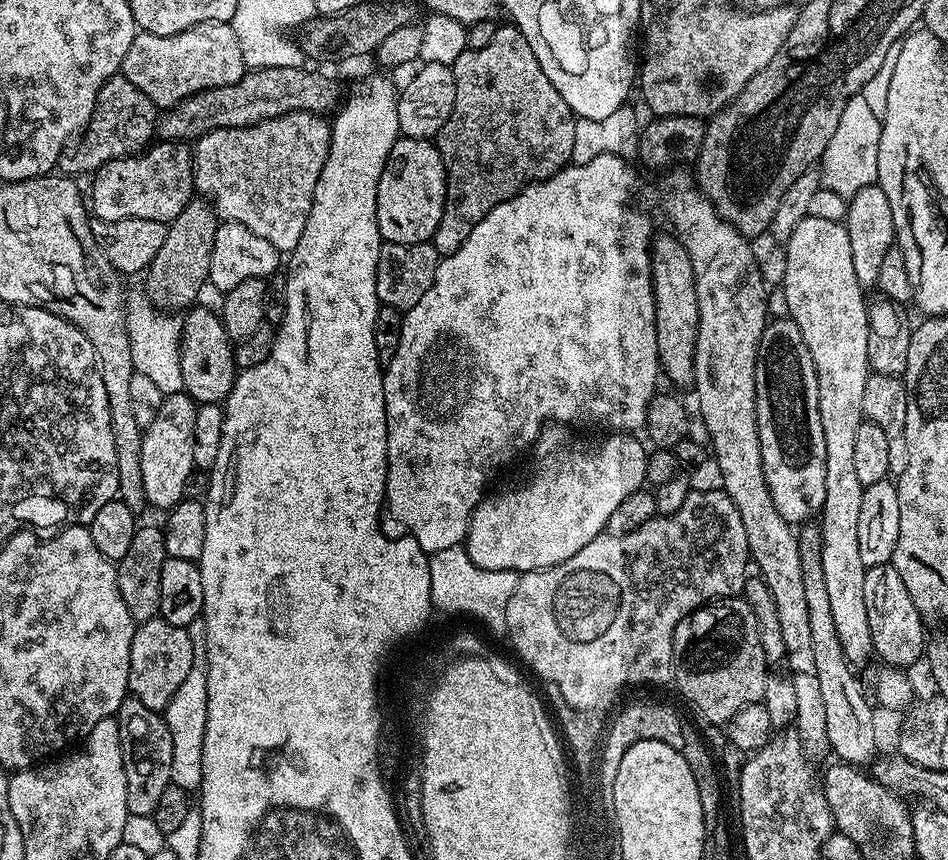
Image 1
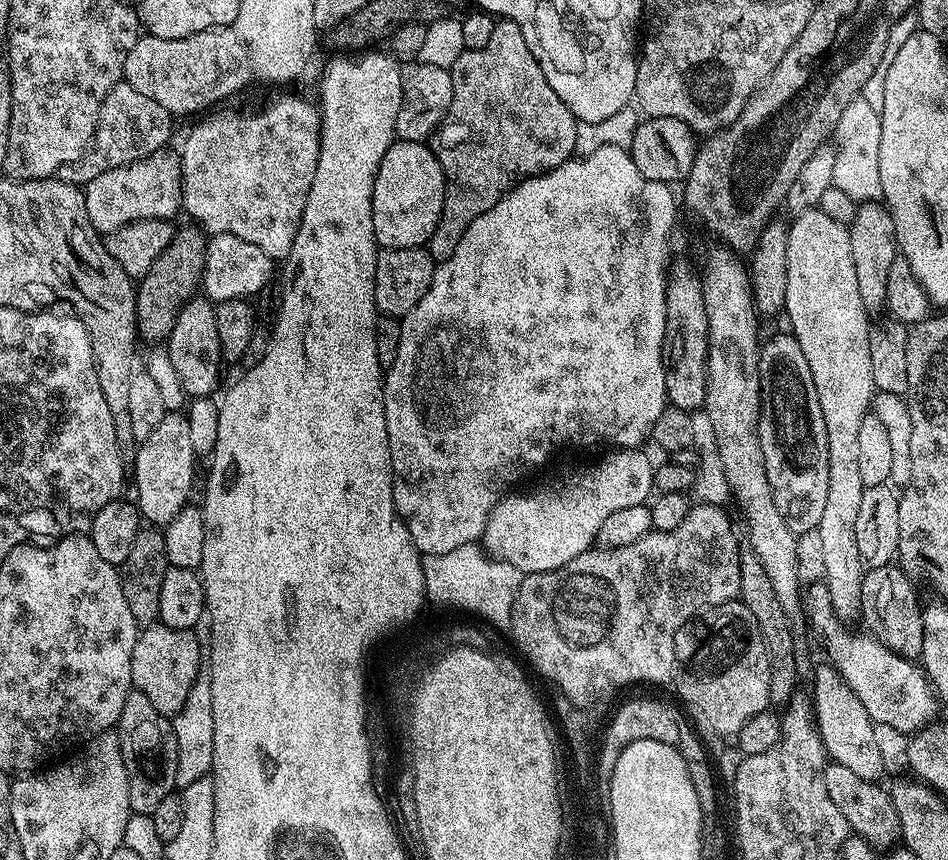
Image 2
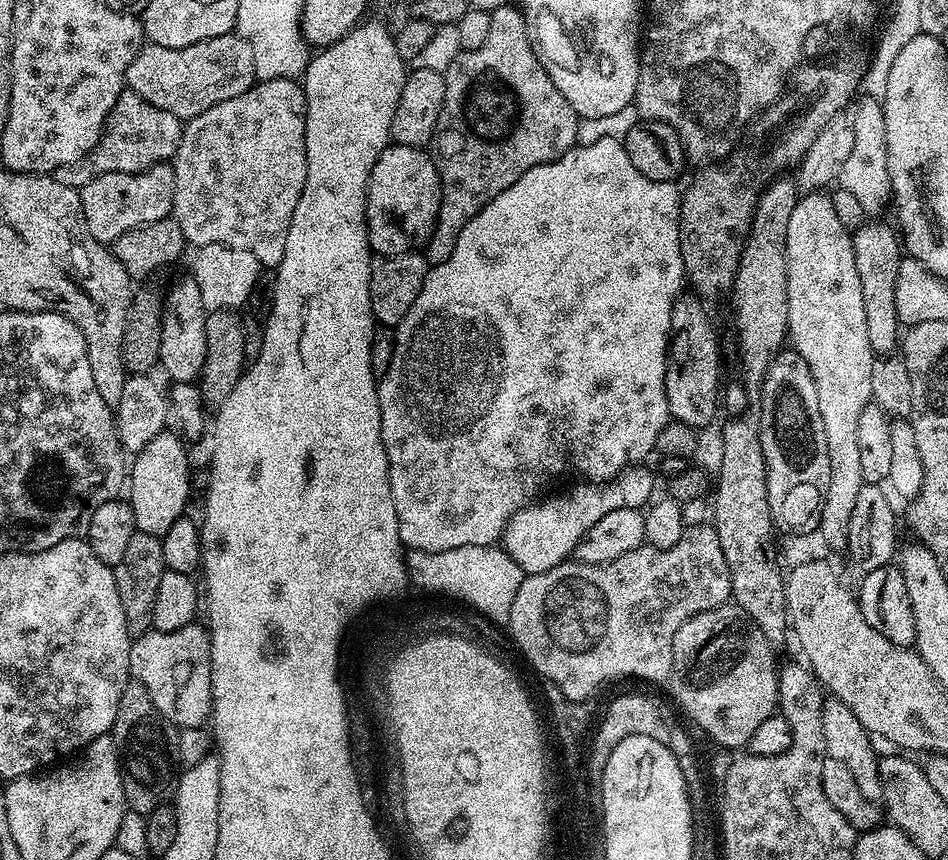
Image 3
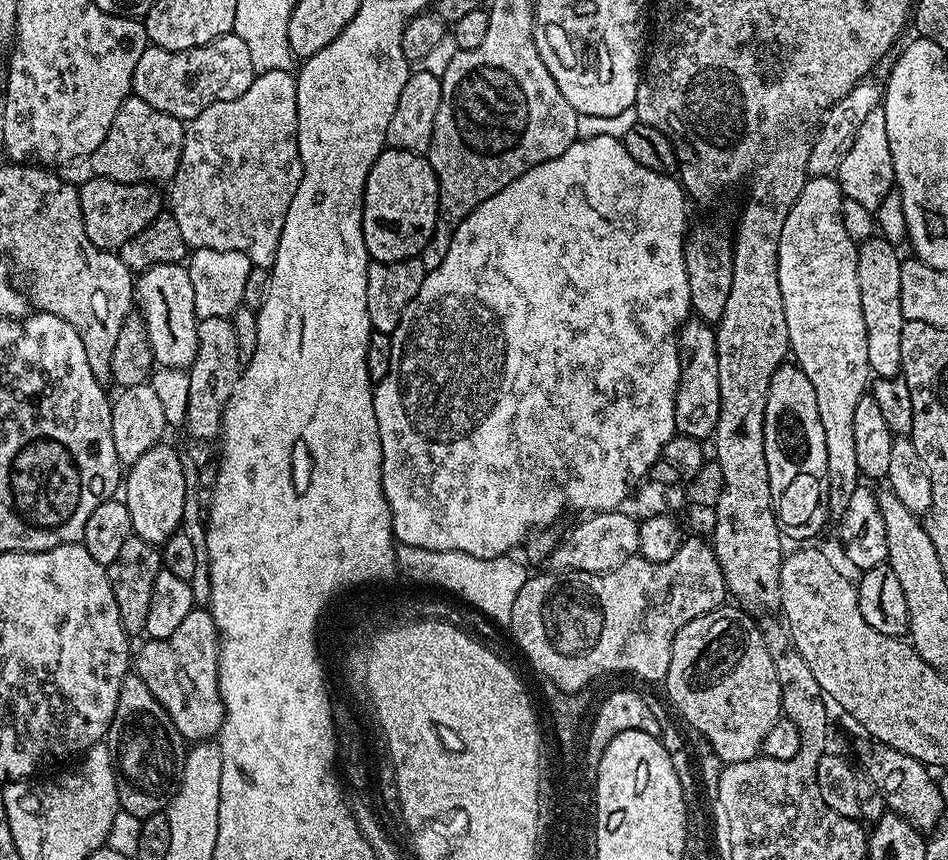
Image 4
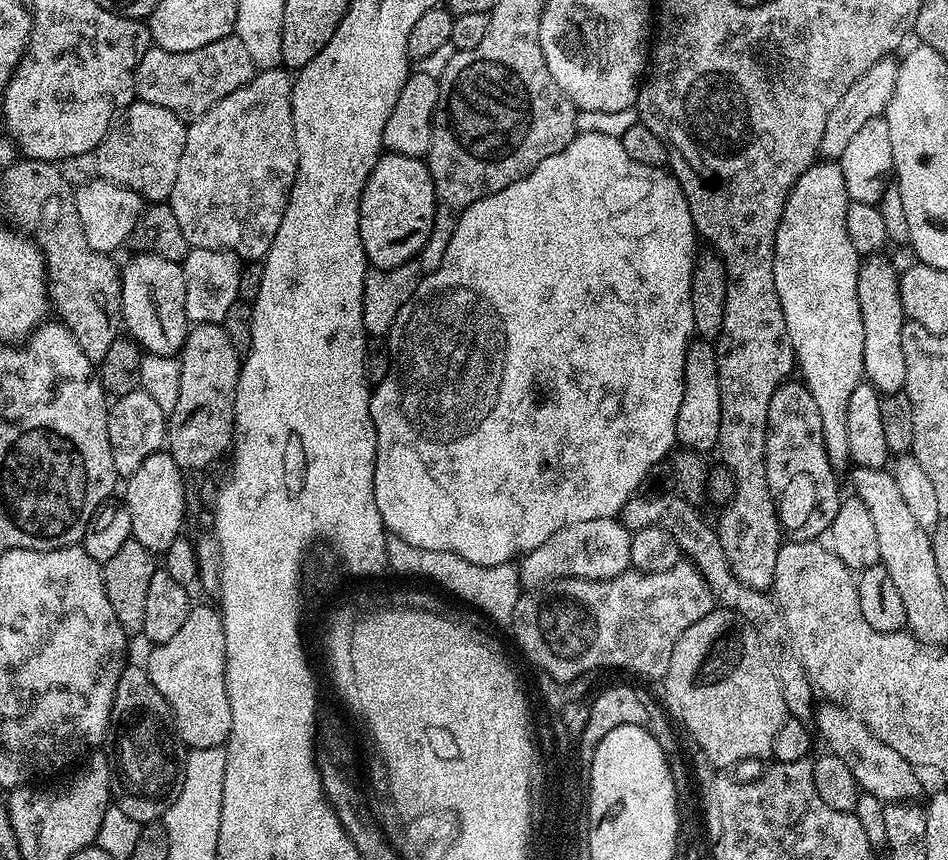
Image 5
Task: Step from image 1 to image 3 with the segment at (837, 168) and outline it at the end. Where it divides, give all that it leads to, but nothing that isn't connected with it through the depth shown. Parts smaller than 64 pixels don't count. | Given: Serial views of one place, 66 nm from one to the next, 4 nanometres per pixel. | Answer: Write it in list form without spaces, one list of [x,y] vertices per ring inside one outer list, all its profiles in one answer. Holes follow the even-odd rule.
[[[865,95],[860,105],[855,105],[856,113],[850,119],[854,128],[854,146],[850,149],[850,158],[842,173],[842,186],[862,202],[865,213],[880,212],[889,207],[892,200],[892,183],[888,173],[888,155],[886,154],[886,122],[881,101]]]

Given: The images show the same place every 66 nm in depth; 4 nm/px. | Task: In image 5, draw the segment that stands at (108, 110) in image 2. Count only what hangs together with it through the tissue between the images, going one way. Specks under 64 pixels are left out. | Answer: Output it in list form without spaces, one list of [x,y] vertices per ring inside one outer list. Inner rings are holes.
[[[137,98],[119,113],[118,119],[92,152],[59,161],[58,167],[62,178],[73,186],[87,180],[109,180],[134,190],[145,201],[164,202],[174,190],[174,178],[178,178],[178,162],[182,162],[187,133],[185,121],[166,110],[166,106],[154,106]]]

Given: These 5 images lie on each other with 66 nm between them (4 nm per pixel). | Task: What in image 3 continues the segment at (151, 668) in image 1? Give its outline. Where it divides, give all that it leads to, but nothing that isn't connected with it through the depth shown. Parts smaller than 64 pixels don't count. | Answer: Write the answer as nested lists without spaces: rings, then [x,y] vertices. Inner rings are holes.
[[[193,622],[182,630],[157,632],[149,630],[135,637],[130,646],[130,676],[146,686],[154,706],[177,729],[203,728],[212,714],[212,663],[208,629]]]

